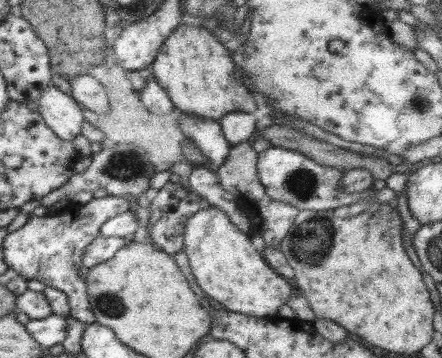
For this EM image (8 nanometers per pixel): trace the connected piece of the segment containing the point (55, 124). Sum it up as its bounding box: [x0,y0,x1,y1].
[36,84,84,141]

